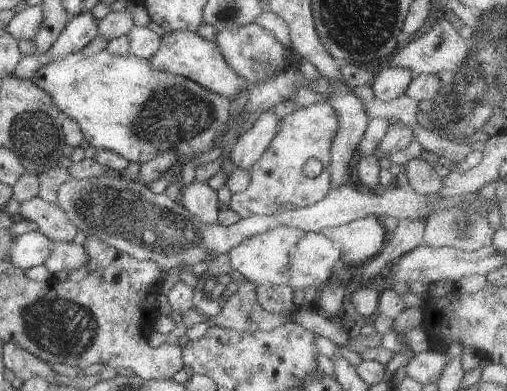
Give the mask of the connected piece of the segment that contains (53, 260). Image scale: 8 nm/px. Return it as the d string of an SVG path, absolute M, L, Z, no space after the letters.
M53 240L51 254L45 260L44 265L53 275L61 270L73 271L87 266L87 255L83 245Z

